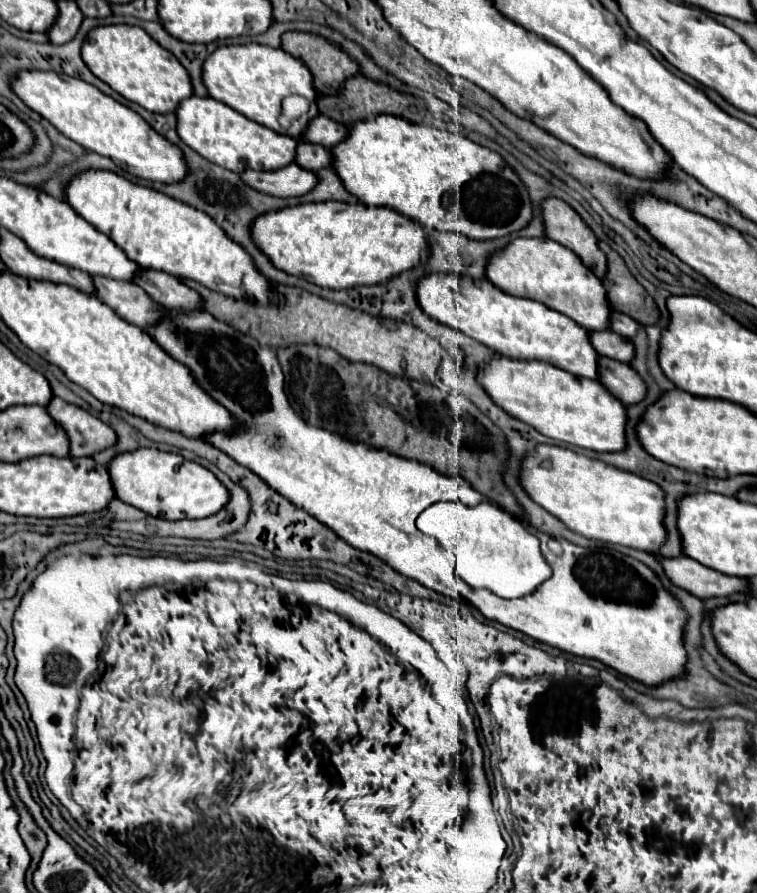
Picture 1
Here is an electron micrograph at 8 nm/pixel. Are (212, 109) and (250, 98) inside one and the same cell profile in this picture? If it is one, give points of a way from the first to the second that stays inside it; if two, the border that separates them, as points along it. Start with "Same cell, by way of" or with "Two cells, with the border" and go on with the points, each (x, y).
Two cells, with the border (209, 97), (231, 106), (234, 110), (241, 112), (246, 118), (254, 120), (258, 124), (263, 124), (266, 128), (271, 128), (276, 132), (283, 132)

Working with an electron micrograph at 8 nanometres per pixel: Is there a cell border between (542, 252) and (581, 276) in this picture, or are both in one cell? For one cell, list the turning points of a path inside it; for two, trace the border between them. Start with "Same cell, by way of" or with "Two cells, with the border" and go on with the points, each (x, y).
Same cell, by way of (559, 274), (576, 270)

